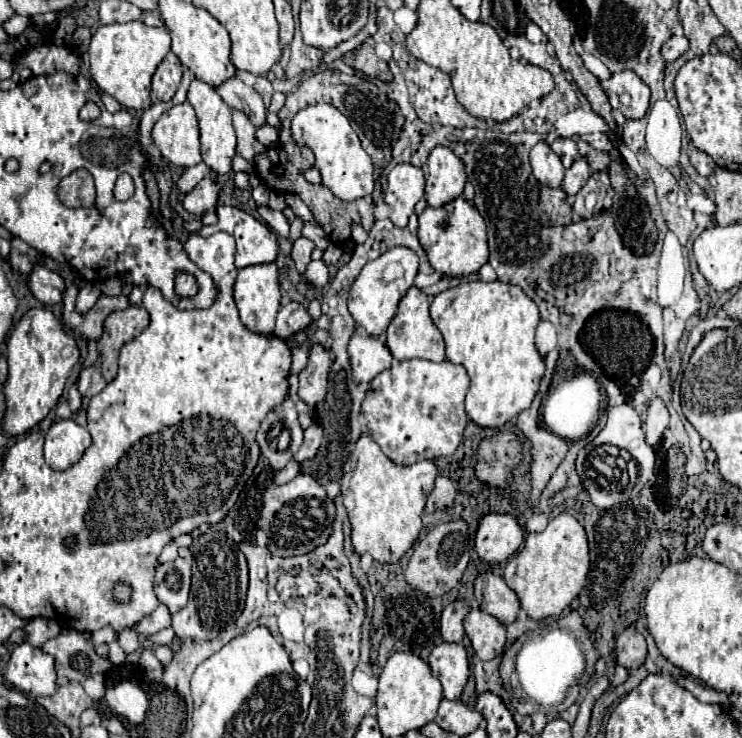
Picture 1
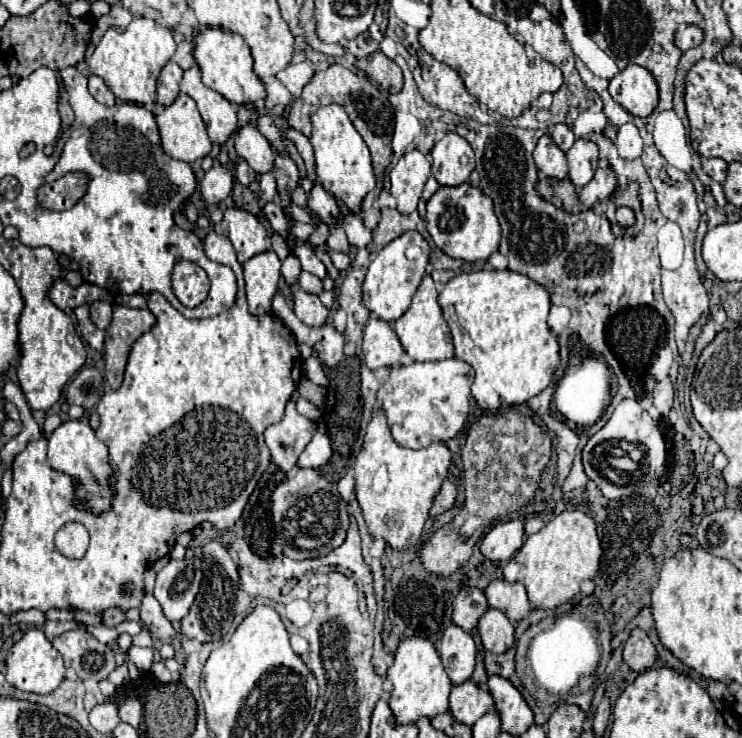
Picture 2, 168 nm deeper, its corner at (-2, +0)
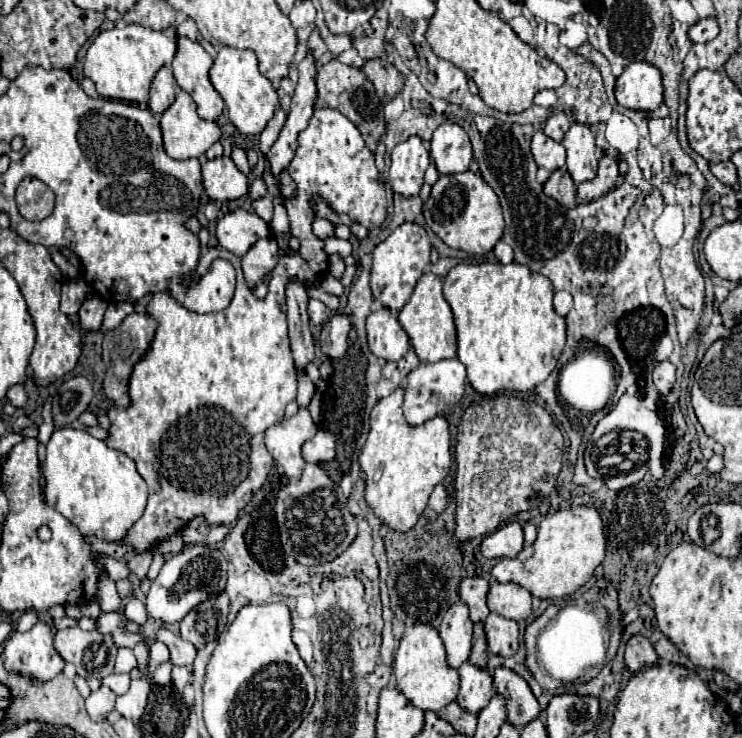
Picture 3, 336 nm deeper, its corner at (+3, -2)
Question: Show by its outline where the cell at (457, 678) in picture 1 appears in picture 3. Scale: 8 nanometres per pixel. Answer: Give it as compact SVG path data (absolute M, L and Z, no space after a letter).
M464 601L450 605L438 631L446 645L448 663L452 667L460 667L460 663L468 659L472 647L472 619L468 613L468 605Z

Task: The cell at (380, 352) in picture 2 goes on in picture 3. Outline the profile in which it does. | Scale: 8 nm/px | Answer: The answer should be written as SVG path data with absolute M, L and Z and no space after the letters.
M382 307L368 315L366 321L368 331L368 347L370 351L384 361L398 361L410 349L410 337L398 323L398 317Z

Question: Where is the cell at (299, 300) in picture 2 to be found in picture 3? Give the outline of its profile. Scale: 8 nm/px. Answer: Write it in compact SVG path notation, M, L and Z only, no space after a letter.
M310 299L310 303L308 303L308 315L310 315L310 323L324 325L332 317L332 311L322 301Z

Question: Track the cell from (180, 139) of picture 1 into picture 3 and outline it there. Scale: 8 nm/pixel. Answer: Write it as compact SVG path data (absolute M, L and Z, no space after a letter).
M180 91L176 95L176 101L162 113L160 119L162 125L162 137L164 137L164 149L172 159L190 159L190 157L200 157L204 155L222 135L220 125L216 121L206 121L200 119L196 113L196 103L186 91Z

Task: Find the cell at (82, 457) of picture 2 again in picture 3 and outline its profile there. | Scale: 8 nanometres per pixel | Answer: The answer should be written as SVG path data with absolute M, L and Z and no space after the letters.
M64 427L52 433L46 445L44 475L48 505L62 513L84 535L120 541L144 513L148 487L136 463L126 453L108 447L82 429Z

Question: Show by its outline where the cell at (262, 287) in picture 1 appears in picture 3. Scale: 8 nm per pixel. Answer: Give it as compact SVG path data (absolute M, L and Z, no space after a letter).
M274 237L258 239L250 251L242 257L242 269L248 287L262 281L278 263L278 243Z

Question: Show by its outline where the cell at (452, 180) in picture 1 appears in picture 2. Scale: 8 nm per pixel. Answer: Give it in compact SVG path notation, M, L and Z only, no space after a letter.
M457 133L443 135L431 149L433 177L441 187L463 185L475 169L471 145Z

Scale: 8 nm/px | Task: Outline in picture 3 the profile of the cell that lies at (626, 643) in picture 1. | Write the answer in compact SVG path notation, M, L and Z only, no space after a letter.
M634 635L628 643L626 643L626 653L624 653L624 661L626 667L632 673L642 671L644 667L650 667L658 661L656 649L652 647L652 643L644 637L644 635Z

